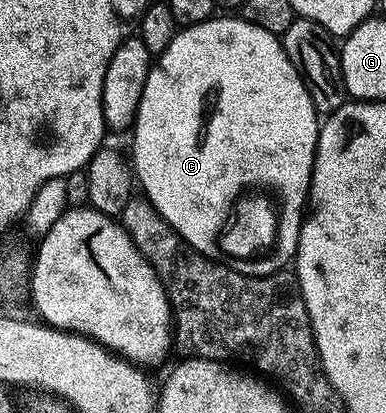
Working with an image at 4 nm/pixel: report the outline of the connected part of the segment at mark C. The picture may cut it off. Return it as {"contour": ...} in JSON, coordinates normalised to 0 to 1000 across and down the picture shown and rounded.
{"contour":[[[552,39],[534,46],[523,58],[479,63],[440,97],[440,116],[409,136],[409,148],[383,174],[378,213],[368,223],[363,259],[352,274],[347,322],[342,334],[342,373],[337,370],[337,400],[347,414],[350,438],[370,460],[370,477],[404,475],[396,494],[409,504],[451,499],[451,504],[482,504],[482,518],[492,508],[503,513],[503,542],[518,533],[518,508],[539,508],[539,533],[549,547],[570,547],[570,538],[591,530],[598,496],[611,487],[601,470],[632,450],[632,441],[715,441],[715,450],[736,450],[746,460],[746,538],[767,538],[767,499],[793,499],[798,458],[808,433],[813,407],[813,378],[819,351],[829,327],[832,278],[819,271],[813,242],[803,242],[803,223],[751,136],[736,123],[733,99],[718,85],[689,77],[689,68],[668,68],[668,58],[648,58],[635,44],[619,39]]]}

